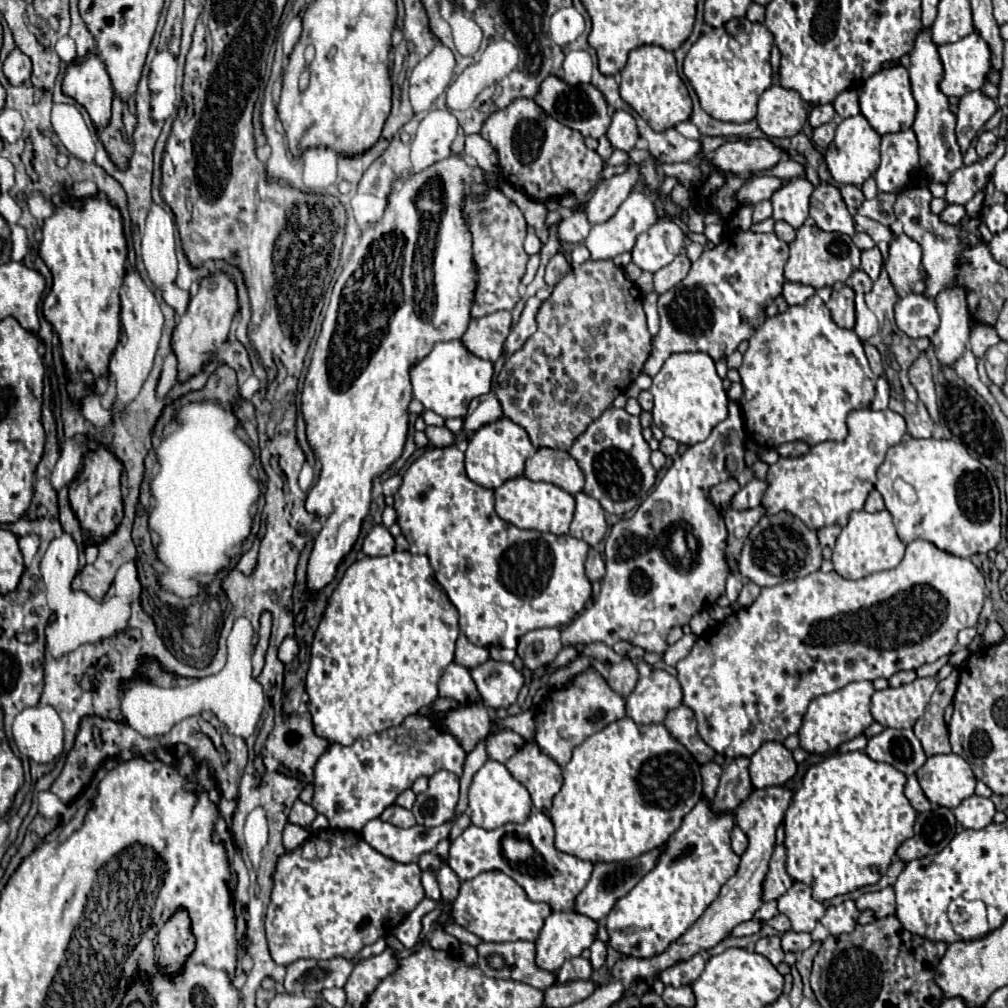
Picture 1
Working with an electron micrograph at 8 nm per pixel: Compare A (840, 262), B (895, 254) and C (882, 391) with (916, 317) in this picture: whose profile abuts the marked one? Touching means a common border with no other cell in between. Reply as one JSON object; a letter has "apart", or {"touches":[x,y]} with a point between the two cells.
{"A":"apart","B":{"touches":[910,292]},"C":"apart"}

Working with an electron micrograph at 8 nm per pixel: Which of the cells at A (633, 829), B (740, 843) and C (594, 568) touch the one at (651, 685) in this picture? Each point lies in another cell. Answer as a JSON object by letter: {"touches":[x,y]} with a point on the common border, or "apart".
{"A":{"touches":[642,724]},"B":"apart","C":"apart"}

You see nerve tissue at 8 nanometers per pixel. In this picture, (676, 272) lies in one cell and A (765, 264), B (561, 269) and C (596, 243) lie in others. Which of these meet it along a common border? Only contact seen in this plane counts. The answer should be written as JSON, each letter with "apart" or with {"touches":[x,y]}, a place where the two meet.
{"A":{"touches":[679,282]},"B":"apart","C":"apart"}

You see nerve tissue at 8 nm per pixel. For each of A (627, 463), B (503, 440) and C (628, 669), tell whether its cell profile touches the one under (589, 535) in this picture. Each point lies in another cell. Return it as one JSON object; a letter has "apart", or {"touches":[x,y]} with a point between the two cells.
{"A":{"touches":[597,501]},"B":"apart","C":"apart"}

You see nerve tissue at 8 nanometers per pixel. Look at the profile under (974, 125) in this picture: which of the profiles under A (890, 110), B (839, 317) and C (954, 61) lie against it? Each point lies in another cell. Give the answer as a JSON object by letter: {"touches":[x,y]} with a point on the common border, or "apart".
{"A":"apart","B":"apart","C":{"touches":[969,91]}}

